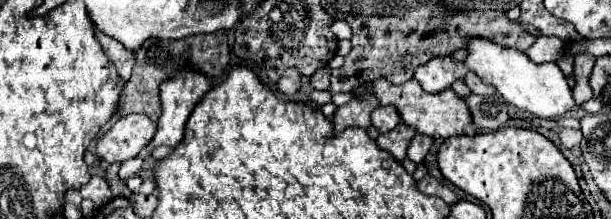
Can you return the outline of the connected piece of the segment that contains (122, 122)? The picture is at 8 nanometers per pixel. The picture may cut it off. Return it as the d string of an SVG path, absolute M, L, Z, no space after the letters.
M129 114L119 118L97 142L97 156L107 164L123 164L151 142L155 134L155 122L145 114Z

